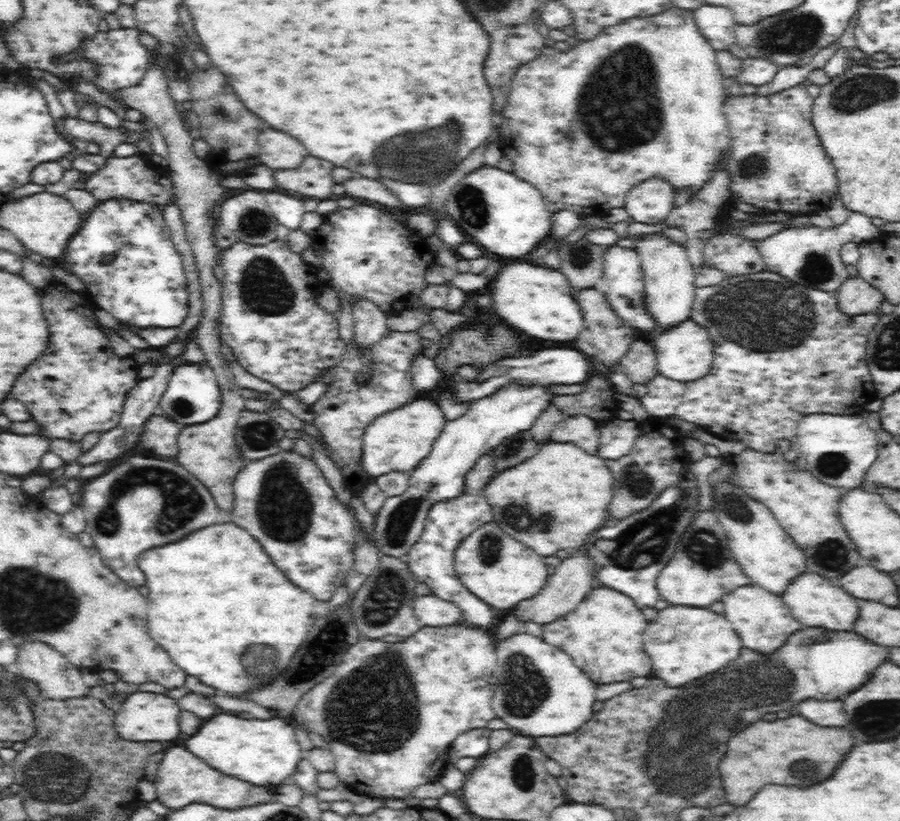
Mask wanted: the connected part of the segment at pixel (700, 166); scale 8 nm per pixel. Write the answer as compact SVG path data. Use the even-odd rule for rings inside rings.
M676 8L648 18L636 17L625 20L622 24L608 27L606 32L598 34L592 40L586 40L586 42L582 40L578 46L568 48L565 52L556 52L554 48L543 48L536 59L516 70L514 76L516 82L511 82L508 106L506 106L504 122L502 123L504 124L504 130L501 131L502 134L510 136L508 138L509 142L512 142L510 148L514 152L518 152L518 156L522 156L522 158L512 156L512 160L510 160L512 162L512 172L516 176L524 178L526 182L532 182L544 194L544 202L552 204L548 208L552 212L572 210L572 212L582 214L582 216L588 216L588 214L604 215L612 208L624 207L627 194L635 186L654 179L666 182L666 185L672 187L674 194L676 192L686 192L686 194L690 194L689 198L694 198L696 192L701 193L705 184L713 179L718 160L721 159L723 152L731 146L729 124L723 111L724 103L728 97L725 95L725 88L722 85L724 76L716 62L717 51L700 34L692 12L676 10Z

